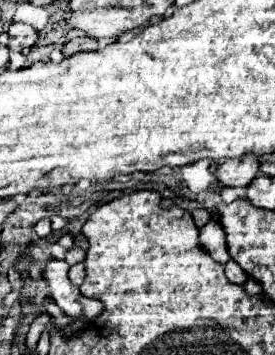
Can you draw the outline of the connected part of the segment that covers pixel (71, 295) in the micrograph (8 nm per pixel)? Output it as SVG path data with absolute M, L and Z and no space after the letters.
M51 260L45 268L45 280L51 290L51 298L55 304L69 314L71 318L85 318L93 320L101 314L101 304L97 300L81 296L79 288L67 278L69 266L61 266L61 260Z

